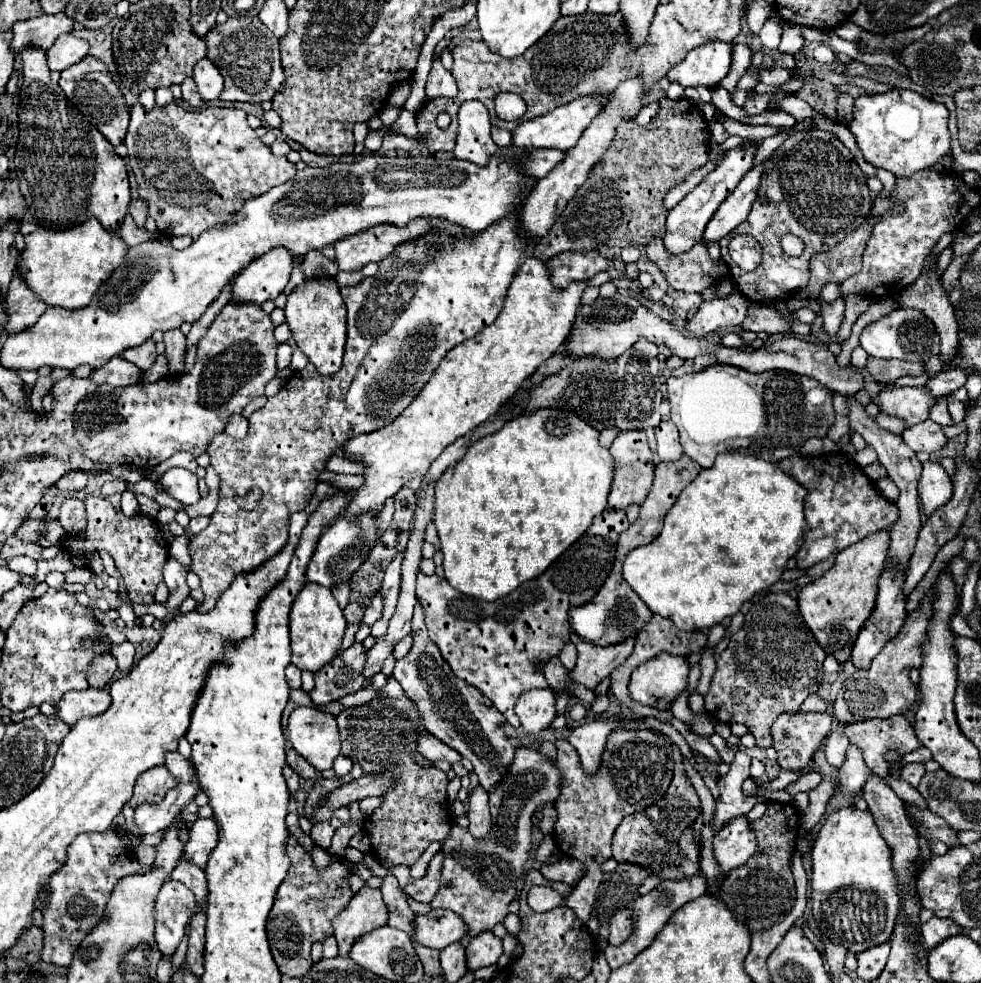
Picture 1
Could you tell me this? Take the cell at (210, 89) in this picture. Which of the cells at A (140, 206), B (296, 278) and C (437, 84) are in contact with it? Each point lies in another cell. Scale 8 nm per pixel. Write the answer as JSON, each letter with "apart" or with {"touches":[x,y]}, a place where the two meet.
{"A":"apart","B":"apart","C":"apart"}

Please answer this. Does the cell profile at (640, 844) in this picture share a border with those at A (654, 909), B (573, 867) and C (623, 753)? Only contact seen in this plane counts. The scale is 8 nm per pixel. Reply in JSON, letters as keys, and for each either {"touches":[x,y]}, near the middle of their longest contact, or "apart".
{"A":{"touches":[682,878]},"B":"apart","C":{"touches":[618,825]}}

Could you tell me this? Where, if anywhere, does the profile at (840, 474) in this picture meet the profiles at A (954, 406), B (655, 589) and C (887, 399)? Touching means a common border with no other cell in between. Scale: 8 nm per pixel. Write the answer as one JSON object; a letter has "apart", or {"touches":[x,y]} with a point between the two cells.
{"A":"apart","B":{"touches":[803,503]},"C":"apart"}

